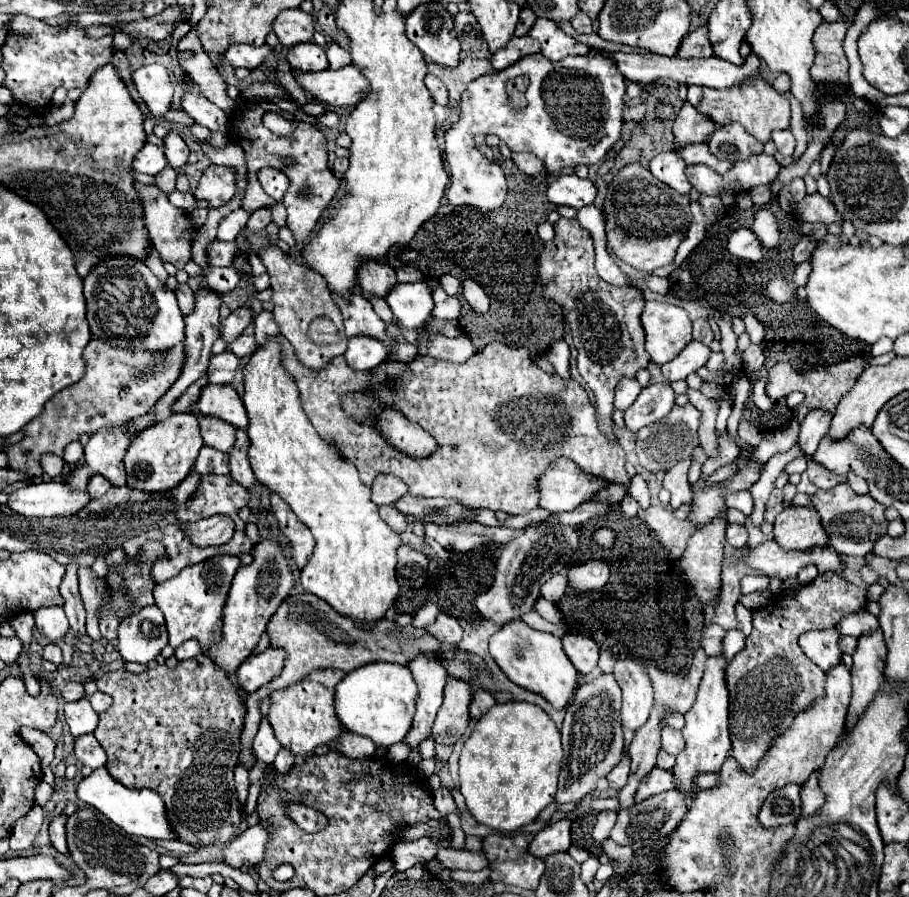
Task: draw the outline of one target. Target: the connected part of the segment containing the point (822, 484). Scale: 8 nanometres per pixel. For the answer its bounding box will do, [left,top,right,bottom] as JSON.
[808,459,846,489]

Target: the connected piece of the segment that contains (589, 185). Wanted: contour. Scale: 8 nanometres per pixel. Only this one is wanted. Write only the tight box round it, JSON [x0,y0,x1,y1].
[546,175,596,209]

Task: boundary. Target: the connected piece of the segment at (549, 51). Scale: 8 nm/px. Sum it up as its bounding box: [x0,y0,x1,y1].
[528,19,588,61]

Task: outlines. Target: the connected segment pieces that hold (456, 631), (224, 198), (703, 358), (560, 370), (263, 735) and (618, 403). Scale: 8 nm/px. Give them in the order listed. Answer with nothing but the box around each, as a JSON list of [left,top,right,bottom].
[[426,613,462,645],[194,165,236,207],[662,341,710,383],[546,339,570,381],[252,717,281,764],[614,379,640,411]]

